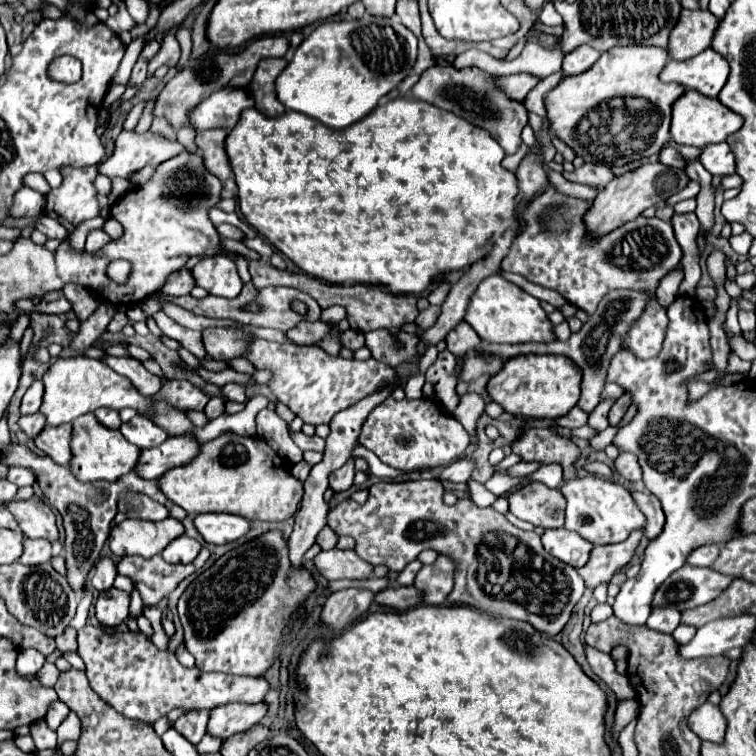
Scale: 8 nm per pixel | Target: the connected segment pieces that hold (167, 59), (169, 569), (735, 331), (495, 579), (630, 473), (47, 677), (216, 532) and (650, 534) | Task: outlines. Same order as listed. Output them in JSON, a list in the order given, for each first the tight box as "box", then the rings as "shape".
[{"box":[147,32,181,76],"shape":[[[167,32],[167,34],[163,36],[163,40],[161,40],[159,52],[157,52],[157,54],[151,58],[151,62],[149,62],[149,72],[147,72],[147,76],[153,76],[159,66],[177,66],[179,56],[181,56],[179,42],[175,40],[175,34],[173,34],[173,32]]]},{"box":[135,548,209,606],"shape":[[[203,548],[199,552],[199,556],[191,564],[185,564],[185,566],[181,566],[181,564],[173,566],[173,564],[165,562],[159,554],[153,558],[137,558],[139,574],[135,576],[135,586],[141,592],[143,604],[155,606],[161,598],[169,596],[183,578],[197,572],[207,560],[209,560],[207,548]]]},{"box":[726,300,742,339],"shape":[[[732,300],[730,308],[726,315],[726,334],[728,339],[731,336],[739,335],[742,331],[740,329],[739,321],[738,321],[738,302],[737,300]]]},{"box":[327,480,585,636],"shape":[[[409,480],[409,482],[377,482],[369,486],[369,498],[365,504],[357,504],[347,498],[327,512],[327,524],[335,534],[345,534],[355,540],[355,554],[373,564],[387,566],[393,572],[401,572],[419,552],[431,548],[439,554],[453,554],[457,558],[455,588],[449,594],[451,604],[473,606],[491,616],[503,616],[529,622],[537,632],[555,636],[567,624],[573,606],[581,600],[585,584],[573,566],[553,558],[541,544],[535,532],[523,532],[515,528],[503,514],[493,508],[479,508],[471,500],[459,500],[453,506],[443,502],[443,484],[437,480]]]},{"box":[615,452,641,482],"shape":[[[629,452],[619,454],[619,458],[615,460],[615,470],[629,482],[641,480],[641,466],[639,466],[637,458],[633,458],[633,454],[629,454]]]},{"box":[35,662,59,687],"shape":[[[45,662],[43,668],[41,668],[35,676],[37,676],[37,680],[39,680],[42,685],[54,687],[57,678],[59,678],[59,670],[57,670],[57,666],[55,666],[53,662]]]},{"box":[195,514,251,544],"shape":[[[197,514],[195,526],[209,544],[227,544],[245,536],[251,522],[237,514]]]},{"box":[629,490,665,538],"shape":[[[629,490],[631,496],[635,498],[637,506],[641,508],[641,512],[647,518],[645,524],[645,536],[647,538],[655,538],[661,532],[661,526],[665,524],[665,516],[661,510],[661,502],[657,500],[657,496],[653,494],[645,494],[645,492],[637,492],[637,490]]]}]

